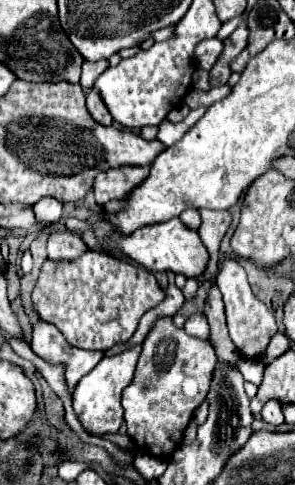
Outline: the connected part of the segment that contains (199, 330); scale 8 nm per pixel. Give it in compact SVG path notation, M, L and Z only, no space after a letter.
M194 314L186 320L184 324L184 330L190 334L190 336L198 336L198 338L208 338L208 326L206 326L206 316L204 314Z

